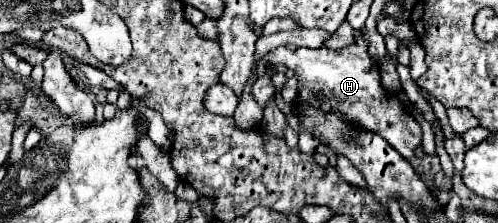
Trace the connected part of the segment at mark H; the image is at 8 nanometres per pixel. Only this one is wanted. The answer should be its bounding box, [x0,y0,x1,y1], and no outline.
[259,31,451,191]

